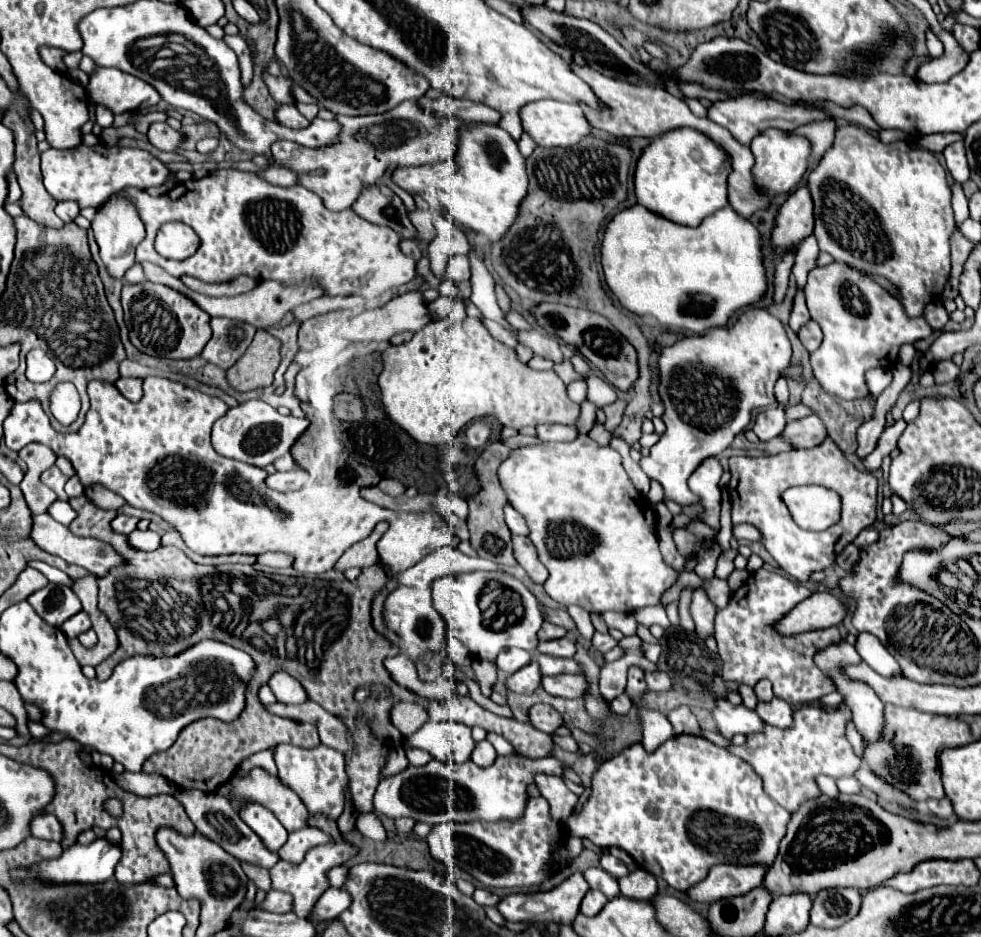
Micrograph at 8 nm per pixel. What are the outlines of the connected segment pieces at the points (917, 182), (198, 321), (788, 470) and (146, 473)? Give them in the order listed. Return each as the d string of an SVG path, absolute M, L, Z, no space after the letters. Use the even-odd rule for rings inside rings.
M861 126L837 128L835 144L825 152L819 166L809 174L809 190L815 204L815 238L823 252L829 252L837 262L855 270L873 272L887 278L897 290L909 318L923 316L929 302L939 300L949 280L949 236L955 228L951 210L951 188L941 162L925 148L909 146L907 142L883 144L877 136Z
M125 284L121 290L121 304L129 328L129 338L135 344L135 348L143 354L157 358L187 360L199 356L211 338L209 314L201 310L193 300L179 294L177 290L171 290L165 284Z
M831 438L815 448L797 448L791 452L781 452L777 456L733 456L729 458L731 480L727 484L727 494L731 498L731 518L733 524L747 522L761 532L761 544L775 558L775 562L795 580L809 580L813 572L829 568L837 554L849 546L857 534L875 524L877 510L877 480L869 472L859 472L843 454L837 450ZM817 484L835 490L841 496L841 520L829 530L811 534L801 530L791 518L781 494L791 486Z
M157 376L145 378L145 396L137 404L119 396L117 388L105 380L89 382L89 398L91 398L91 408L87 412L85 424L77 432L69 432L69 434L61 434L49 424L49 418L41 410L39 402L15 404L11 414L3 422L7 448L19 452L29 442L41 442L45 446L51 446L51 450L57 456L65 456L71 460L83 486L99 484L123 496L131 506L159 514L175 530L181 532L185 544L197 554L219 556L219 554L287 552L295 556L295 566L293 566L295 570L303 574L321 574L333 568L349 546L367 538L377 522L385 520L389 522L389 530L377 542L377 551L380 562L383 562L391 572L399 574L411 568L413 564L417 564L419 560L423 560L429 552L435 552L443 546L457 548L459 544L459 540L451 534L449 526L439 514L435 512L403 514L403 512L381 508L361 498L357 484L347 484L347 486L311 484L297 492L271 490L265 484L267 472L263 468L239 460L231 460L215 452L211 444L211 426L217 418L221 418L229 410L229 406L221 398L203 394L179 382L157 378Z

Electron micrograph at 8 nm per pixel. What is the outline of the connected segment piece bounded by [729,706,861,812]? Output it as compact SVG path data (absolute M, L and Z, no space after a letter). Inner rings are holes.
M805 706L795 710L793 718L795 726L789 730L779 730L767 724L761 734L747 736L743 746L729 746L729 752L739 754L739 758L753 766L753 770L763 780L765 792L789 812L797 810L801 802L819 794L815 784L819 774L843 778L853 776L861 766L861 760L855 756L845 736L847 720L851 720L849 706L839 706L835 712L825 712L817 706Z

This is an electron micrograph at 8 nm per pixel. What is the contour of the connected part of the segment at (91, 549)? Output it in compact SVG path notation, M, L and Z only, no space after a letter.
M49 514L33 516L31 538L47 552L53 552L59 558L69 560L69 564L81 566L81 562L109 562L109 570L121 566L121 558L115 562L113 546L97 538L75 536L61 522L53 520Z

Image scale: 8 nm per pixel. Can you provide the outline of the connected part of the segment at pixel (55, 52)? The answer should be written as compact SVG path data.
M41 47L39 49L39 55L42 60L52 69L60 72L66 71L66 66L63 62L63 57L67 54L66 51L52 47Z

